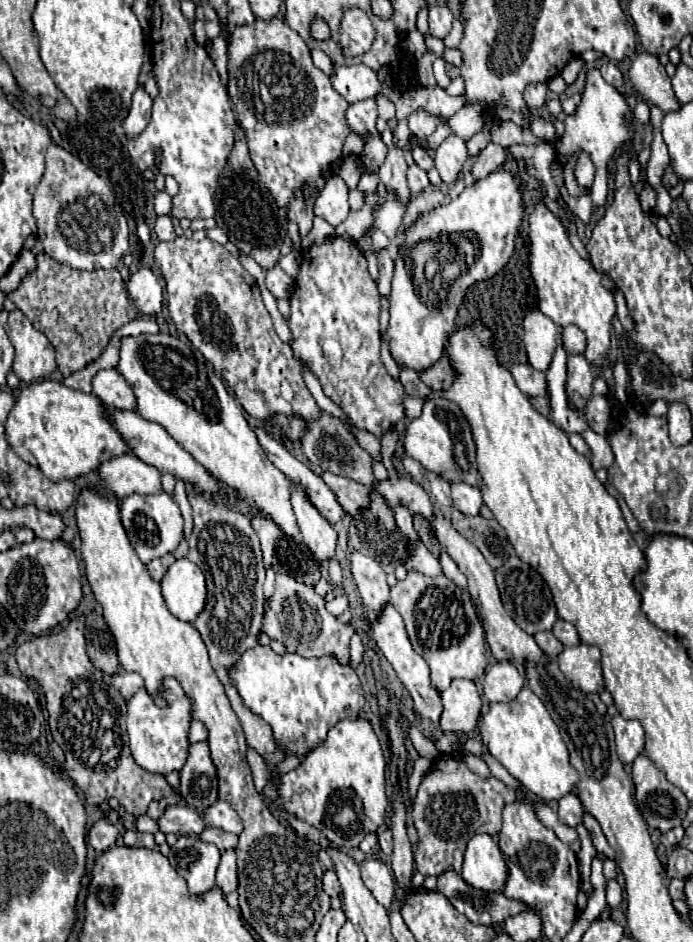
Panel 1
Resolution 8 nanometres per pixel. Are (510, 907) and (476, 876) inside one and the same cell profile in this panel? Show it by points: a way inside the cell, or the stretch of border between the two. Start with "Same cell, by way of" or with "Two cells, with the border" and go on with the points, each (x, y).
Two cells, with the border (460, 874), (463, 877), (463, 880), (465, 880), (467, 884), (473, 886), (473, 888), (484, 890), (485, 892), (503, 891)

